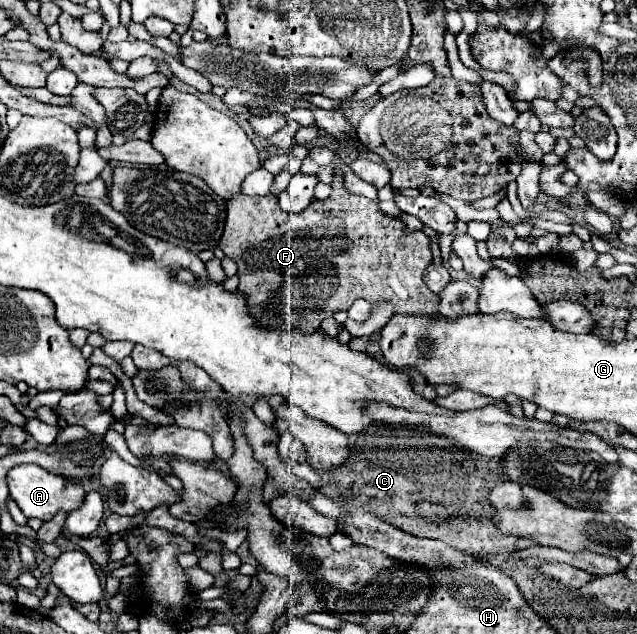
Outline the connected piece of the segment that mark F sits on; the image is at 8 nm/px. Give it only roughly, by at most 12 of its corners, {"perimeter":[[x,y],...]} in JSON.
{"perimeter":[[349,193],[227,201],[219,245],[265,327],[355,299],[439,315],[423,231]]}

